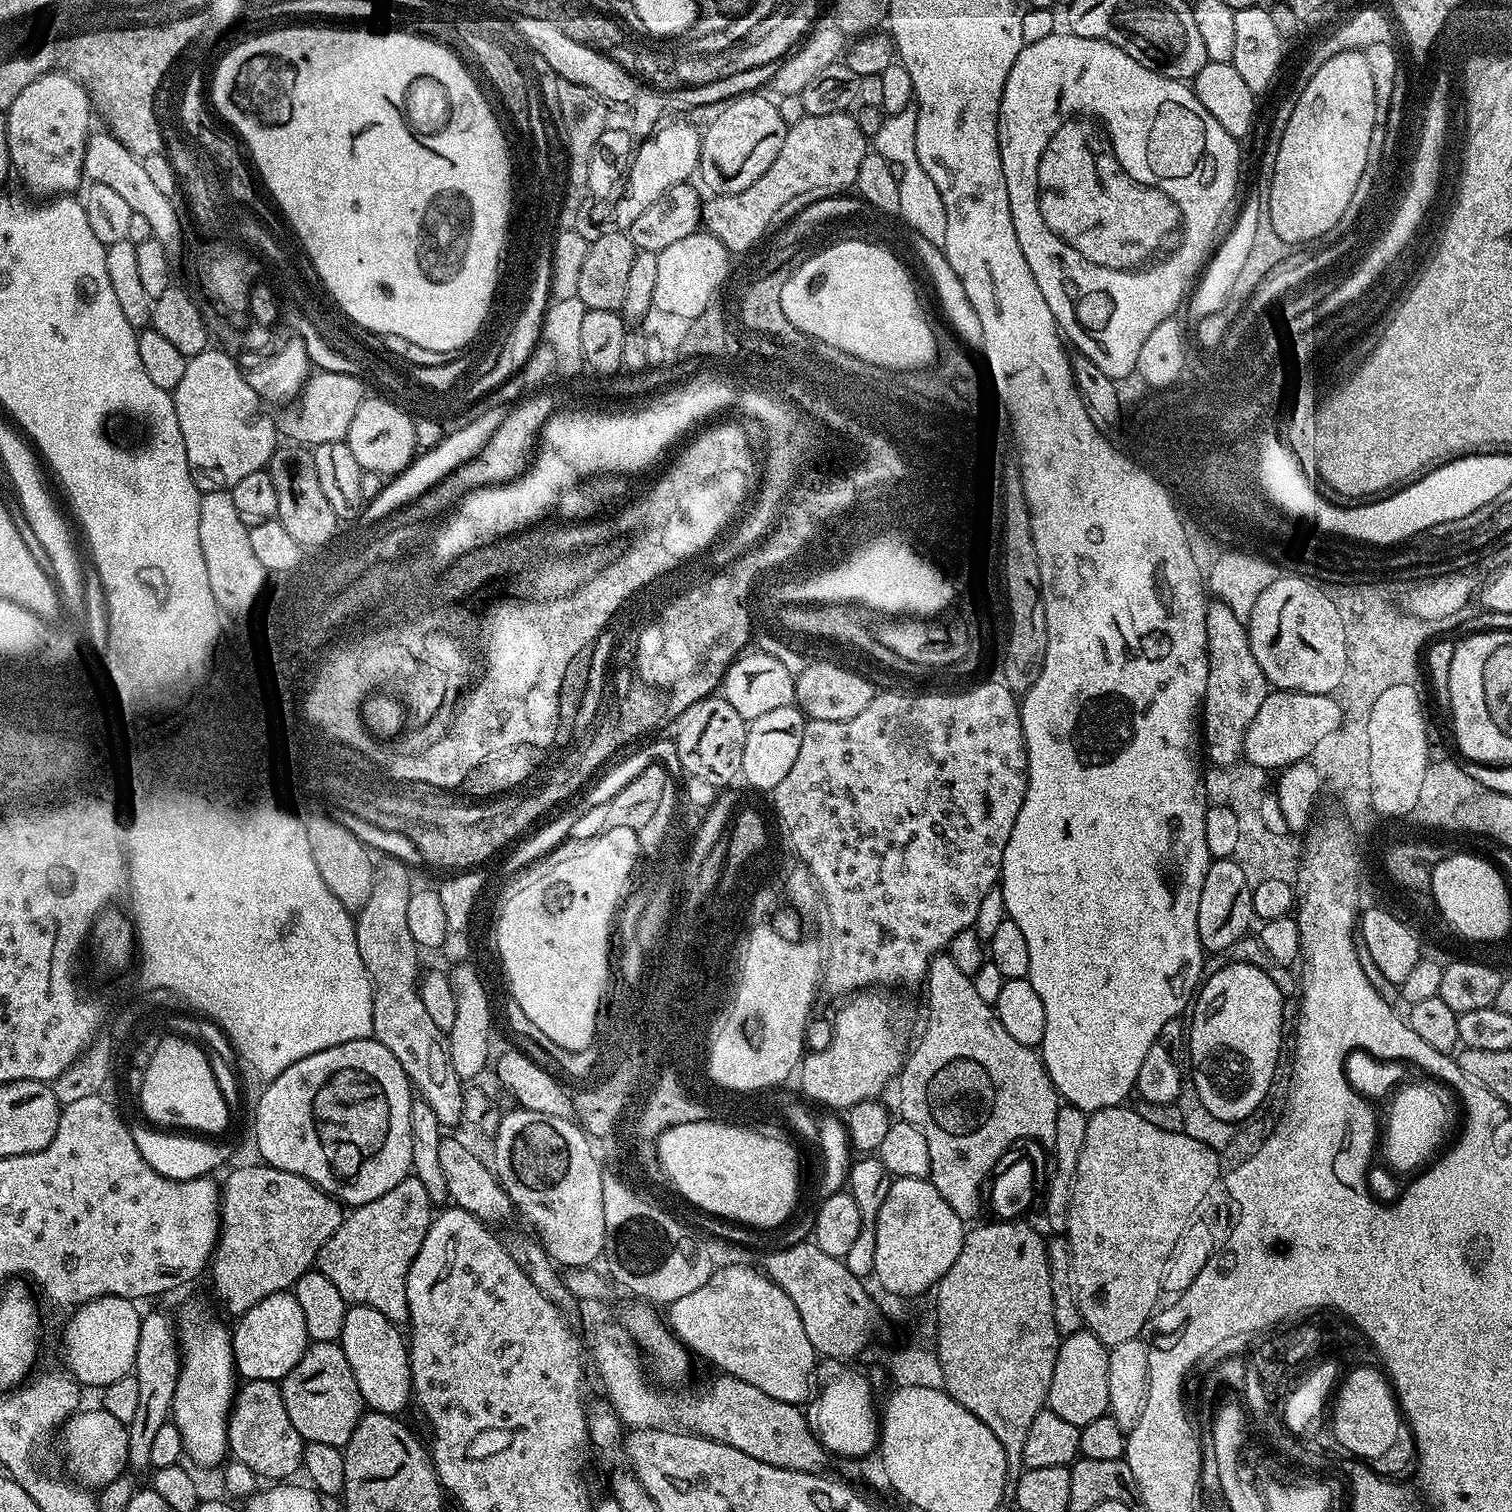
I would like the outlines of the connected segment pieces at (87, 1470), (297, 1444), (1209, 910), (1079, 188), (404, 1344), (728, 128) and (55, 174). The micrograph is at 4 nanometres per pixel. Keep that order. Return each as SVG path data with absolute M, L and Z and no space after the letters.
M99 1406L77 1410L68 1423L63 1425L64 1456L63 1463L70 1471L71 1479L83 1484L89 1490L105 1488L114 1478L125 1475L128 1463L128 1430L125 1424L118 1422L111 1414Z
M244 1380L237 1387L232 1402L232 1412L228 1416L228 1451L235 1463L250 1466L250 1470L264 1482L288 1482L295 1472L301 1471L304 1462L305 1440L294 1430L290 1414L286 1414L286 1402L280 1393L280 1384L274 1380Z
M1213 859L1208 866L1202 898L1198 898L1198 938L1209 953L1216 954L1225 946L1234 946L1249 935L1248 923L1253 923L1250 882L1235 859Z
M1060 30L1050 38L1042 38L1042 42L1025 44L1014 66L1010 66L1010 78L1006 78L1000 99L1000 157L1010 194L1014 234L1018 234L1018 246L1022 246L1026 263L1034 273L1034 282L1038 282L1038 290L1042 290L1042 298L1046 298L1046 306L1050 306L1050 314L1054 314L1067 343L1074 344L1081 355L1090 358L1111 380L1120 382L1123 376L1136 372L1142 342L1150 338L1154 326L1177 315L1176 307L1185 303L1194 281L1212 259L1218 244L1216 231L1240 184L1240 148L1236 144L1237 137L1222 130L1222 125L1198 102L1196 93L1185 81L1166 78L1142 66L1142 62L1134 62L1130 54L1105 40L1082 38Z
M365 1304L351 1305L342 1322L340 1349L354 1370L354 1382L358 1382L360 1397L373 1412L396 1416L413 1399L412 1371L408 1357L408 1340L393 1320L386 1318L382 1310L374 1310Z
M764 94L737 96L720 110L712 125L703 129L700 138L698 180L700 176L709 193L725 196L746 190L746 186L758 182L758 178L770 170L770 162L778 158L778 150L782 150L782 142L786 142L790 125L782 122L779 107L773 101L771 104Z
M63 71L47 72L40 76L6 110L8 121L8 158L13 169L20 171L20 180L32 192L37 192L40 198L55 198L65 194L75 193L80 180L85 179L84 155L86 142L90 135L88 123L94 117L94 108L88 98L88 93L78 81Z

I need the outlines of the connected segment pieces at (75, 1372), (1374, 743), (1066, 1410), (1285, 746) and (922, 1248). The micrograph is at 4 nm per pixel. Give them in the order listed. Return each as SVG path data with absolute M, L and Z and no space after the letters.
M103 1296L81 1304L64 1328L64 1360L67 1371L82 1386L102 1390L110 1382L129 1375L136 1367L141 1309L133 1301Z
M1416 684L1393 686L1379 695L1369 718L1370 798L1372 811L1380 816L1407 817L1415 808L1428 768L1428 720Z
M1081 1330L1063 1337L1054 1363L1054 1374L1050 1381L1047 1407L1058 1418L1066 1418L1074 1427L1081 1429L1094 1422L1094 1418L1108 1412L1110 1386L1106 1386L1108 1377L1109 1345L1087 1330Z
M1269 691L1244 735L1243 759L1265 770L1283 770L1289 764L1307 760L1314 746L1318 746L1326 734L1340 727L1343 714L1337 697L1332 694L1323 696L1305 692Z
M901 1176L893 1179L890 1190L886 1194L886 1198L882 1202L882 1208L878 1210L876 1218L876 1237L874 1238L874 1280L876 1282L884 1281L895 1292L917 1292L923 1297L929 1290L935 1289L943 1275L953 1266L954 1260L958 1258L959 1251L962 1250L964 1235L966 1233L965 1221L960 1219L958 1214L954 1214L954 1210L950 1210L950 1202L946 1202L946 1198L942 1198L942 1194L938 1194L938 1190L932 1185L931 1179L923 1180L922 1178L906 1178Z

